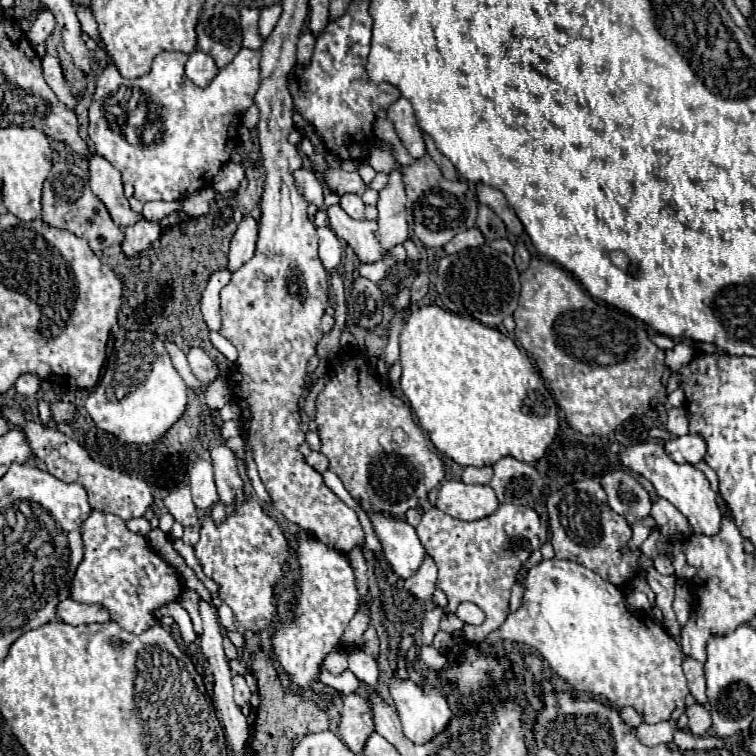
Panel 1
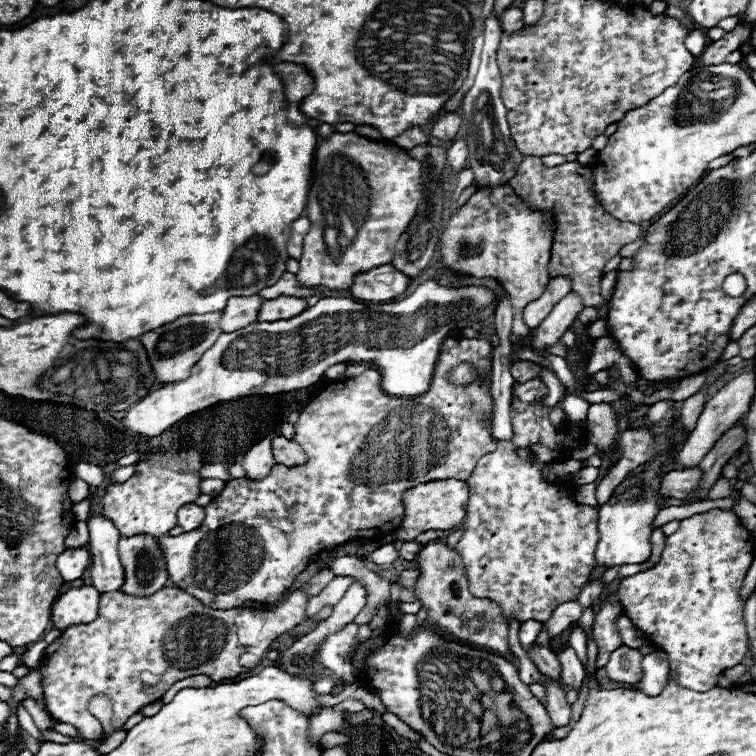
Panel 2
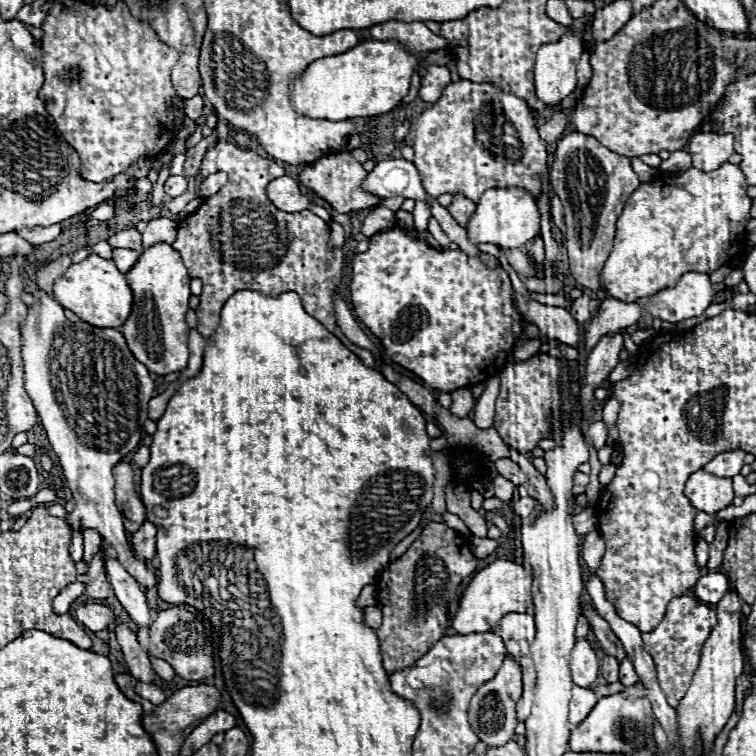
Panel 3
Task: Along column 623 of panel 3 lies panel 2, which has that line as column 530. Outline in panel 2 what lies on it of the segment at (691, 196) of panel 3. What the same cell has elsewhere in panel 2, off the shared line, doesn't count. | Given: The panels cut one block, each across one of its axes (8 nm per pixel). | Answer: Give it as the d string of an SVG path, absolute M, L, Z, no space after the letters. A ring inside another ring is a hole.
M508 184L492 190L476 190L470 200L458 208L446 226L440 242L444 266L476 278L492 276L500 280L518 312L528 302L540 298L548 284L548 262L552 246L552 222L542 212L532 212L512 192Z

